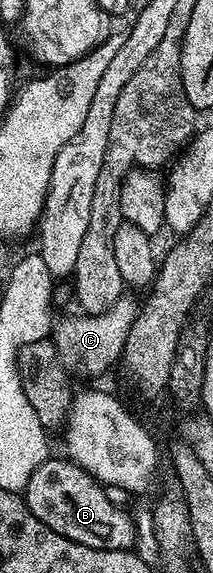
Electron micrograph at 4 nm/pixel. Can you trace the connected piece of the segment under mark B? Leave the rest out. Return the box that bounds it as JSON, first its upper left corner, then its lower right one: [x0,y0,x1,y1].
[24,458,134,551]

